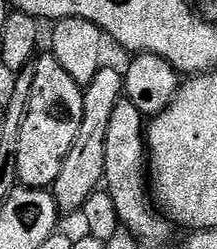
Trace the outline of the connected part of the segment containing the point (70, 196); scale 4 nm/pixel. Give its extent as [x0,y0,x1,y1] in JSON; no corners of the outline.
[51,64,125,215]

